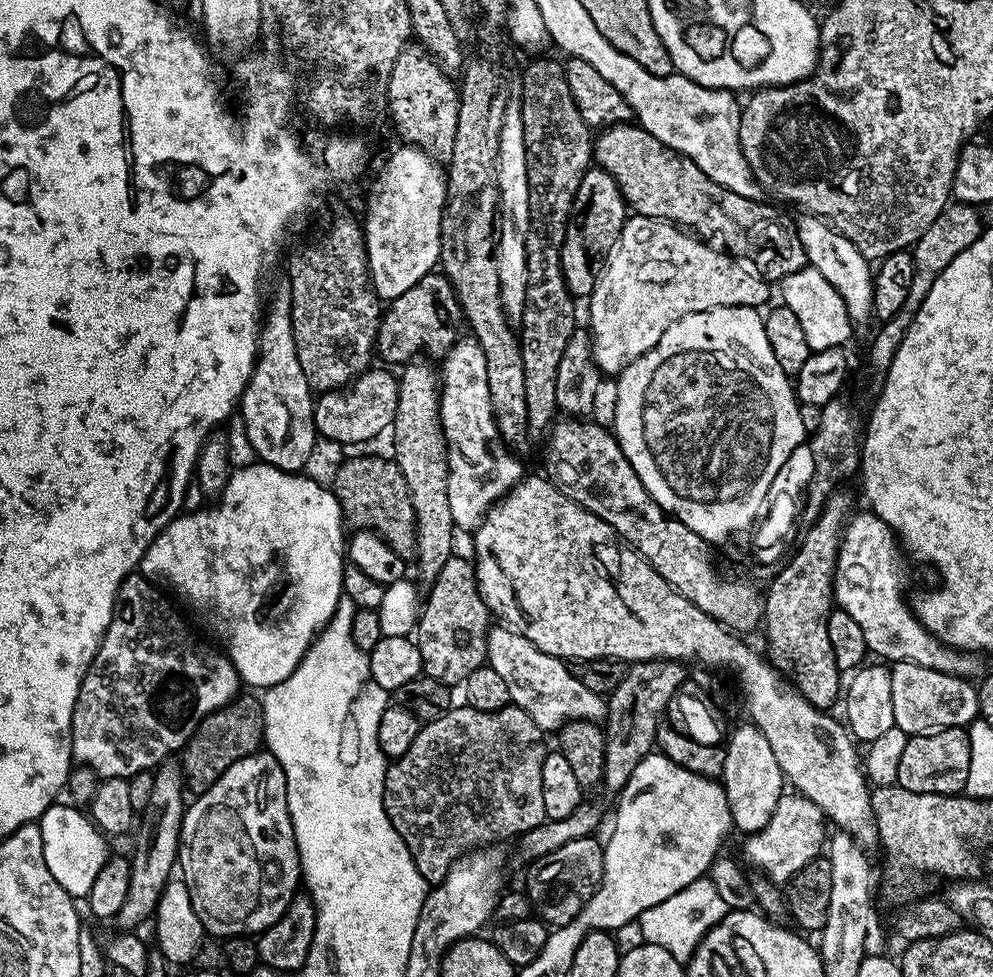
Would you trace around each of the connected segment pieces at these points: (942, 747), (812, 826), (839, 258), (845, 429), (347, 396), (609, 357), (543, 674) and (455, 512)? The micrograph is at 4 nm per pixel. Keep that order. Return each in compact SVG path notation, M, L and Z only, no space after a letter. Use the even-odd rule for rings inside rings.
M942 728L939 732L925 732L910 736L906 750L898 765L896 784L918 794L942 794L955 796L968 786L970 774L970 742L964 728Z
M781 795L770 822L766 822L766 826L761 832L751 833L745 839L748 841L744 844L745 857L743 856L743 859L749 865L752 863L760 871L757 873L763 874L777 886L787 885L789 878L798 874L798 870L802 870L802 866L806 866L811 860L815 860L821 855L826 844L824 811L806 796L788 795Z
M804 214L801 217L796 220L796 228L800 231L802 246L808 254L808 264L818 269L822 276L842 294L842 300L846 302L848 310L848 319L853 325L859 326L866 323L868 319L871 321L874 316L873 265L861 254L858 246L854 246L854 242L850 242L850 238L846 238L843 232L833 227L829 221L811 214Z
M836 397L823 405L820 428L811 433L808 440L810 454L814 458L814 466L806 490L806 502L804 508L802 504L800 512L803 527L810 527L820 517L825 508L825 502L837 491L839 480L850 478L859 471L862 459L861 430L861 420L859 422L855 410L844 401L843 397Z
M369 367L343 390L325 392L315 401L312 417L317 433L323 439L325 436L336 444L364 444L391 429L398 410L400 386L395 375L383 372L388 371L383 367L376 367Z
M632 214L624 221L620 237L608 254L600 281L594 286L587 301L592 358L601 373L619 374L624 371L626 364L635 364L637 360L647 357L659 345L668 327L686 314L729 308L735 304L759 309L760 304L767 302L769 281L751 267L743 268L739 264L741 261L727 251L719 252L708 244L711 243L666 220Z
M493 627L488 634L487 667L498 670L498 675L510 686L510 698L517 708L526 710L534 722L546 734L555 733L569 720L603 721L606 716L605 697L586 690L578 678L574 678L571 667L561 657L551 656L538 646L507 627Z
M464 336L443 357L440 366L440 421L448 446L450 512L459 531L474 532L489 508L523 479L521 460L505 444L490 402L486 356L479 341Z

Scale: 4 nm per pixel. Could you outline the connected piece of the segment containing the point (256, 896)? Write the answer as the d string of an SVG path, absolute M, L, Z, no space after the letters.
M261 750L234 762L210 790L199 793L193 800L196 801L185 807L180 827L178 872L190 890L194 914L198 914L205 933L212 938L265 932L282 918L286 906L290 906L302 884L300 855L288 813L286 774L282 766L271 752Z

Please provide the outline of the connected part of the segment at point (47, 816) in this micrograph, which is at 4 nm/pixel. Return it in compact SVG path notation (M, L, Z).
M57 802L51 804L38 821L46 870L50 870L50 874L54 874L54 882L58 882L58 886L62 886L62 890L66 890L66 894L74 898L88 897L98 870L102 870L110 855L107 844L109 841L105 833L101 832L85 813L83 816L80 812L83 811L71 803Z

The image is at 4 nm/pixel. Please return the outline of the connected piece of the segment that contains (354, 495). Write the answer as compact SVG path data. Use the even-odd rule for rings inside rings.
M352 456L336 472L334 483L336 501L344 513L345 521L353 529L377 532L383 540L406 562L415 561L416 558L416 519L414 506L410 498L410 490L406 486L406 478L402 478L402 470L397 466L395 459L384 456Z

